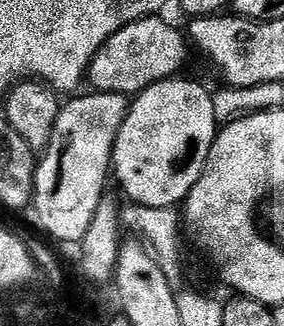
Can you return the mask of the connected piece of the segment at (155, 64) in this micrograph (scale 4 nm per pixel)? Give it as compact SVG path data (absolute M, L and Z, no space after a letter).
M161 16L141 18L110 36L91 60L88 85L93 85L90 87L102 94L136 96L148 86L180 75L185 66L185 57L191 54L191 46L182 31L180 34L163 19Z

